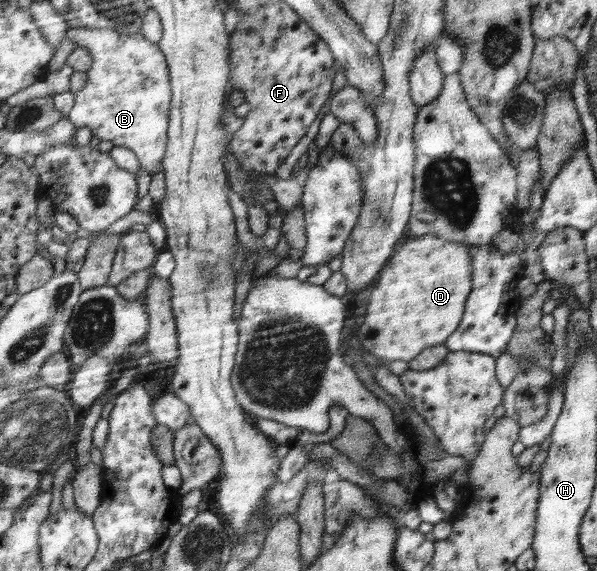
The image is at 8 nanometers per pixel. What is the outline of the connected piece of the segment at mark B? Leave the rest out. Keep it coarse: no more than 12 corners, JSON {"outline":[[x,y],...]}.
{"outline":[[69,27],[92,57],[69,119],[134,152],[168,150],[171,84],[157,44]]}

